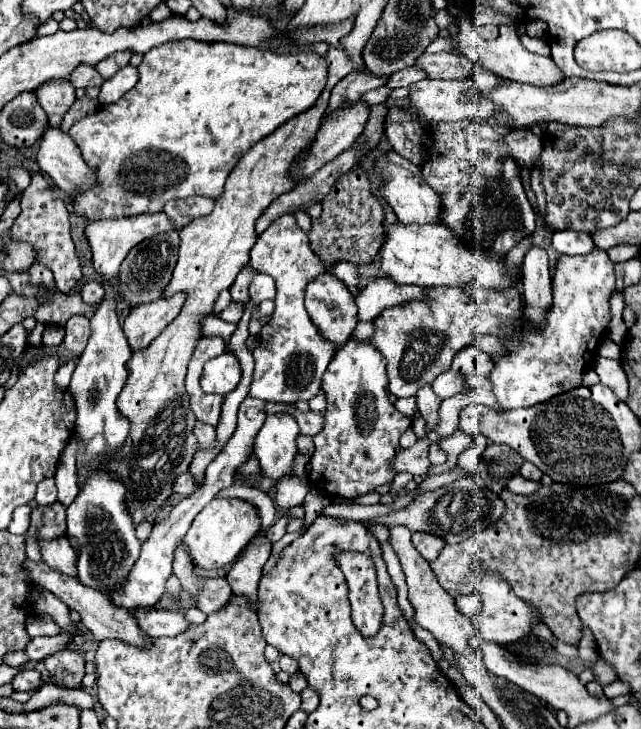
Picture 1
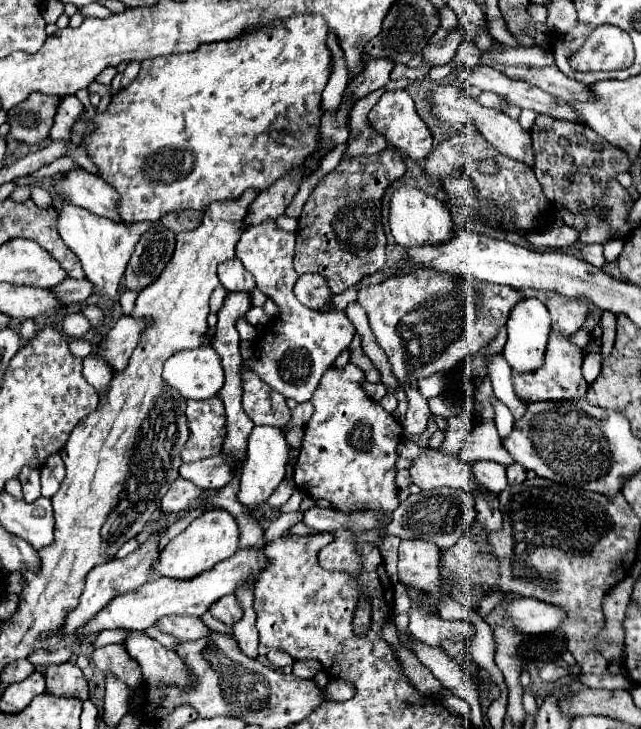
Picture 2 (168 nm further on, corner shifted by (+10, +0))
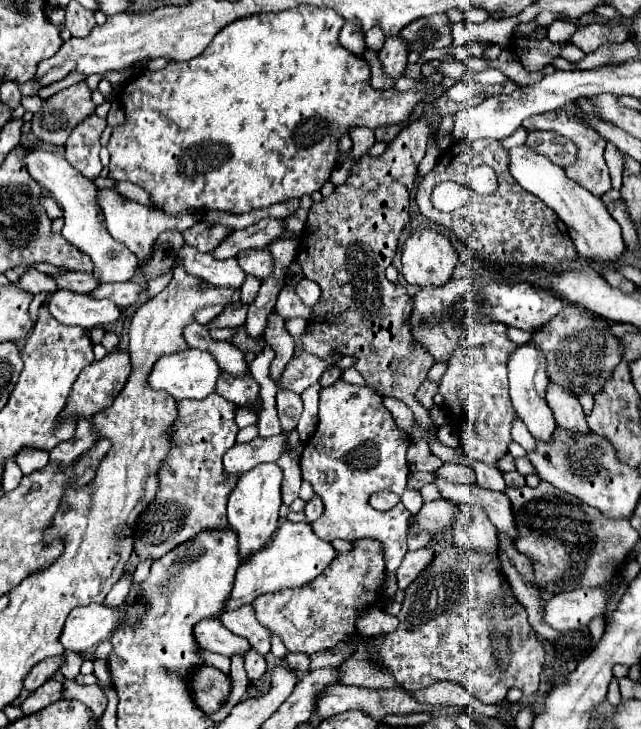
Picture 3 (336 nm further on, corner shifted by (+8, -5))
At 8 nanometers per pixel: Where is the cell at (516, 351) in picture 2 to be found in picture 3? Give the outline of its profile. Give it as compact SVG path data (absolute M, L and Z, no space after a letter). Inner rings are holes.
M529 344L519 346L509 358L509 390L511 390L513 408L515 408L517 416L523 420L523 424L529 428L529 432L535 436L537 442L551 442L553 432L557 428L557 424L553 420L553 412L545 400L545 392L547 392L547 384L549 384L545 366L547 366L547 362L543 360L543 352L537 348L531 348Z

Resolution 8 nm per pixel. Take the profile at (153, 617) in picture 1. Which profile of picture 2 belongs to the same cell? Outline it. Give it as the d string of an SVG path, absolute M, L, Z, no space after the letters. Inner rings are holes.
M167 615L165 619L157 619L155 625L159 631L169 633L177 637L179 641L187 639L199 639L209 633L209 629L201 623L199 617L179 617L179 615Z

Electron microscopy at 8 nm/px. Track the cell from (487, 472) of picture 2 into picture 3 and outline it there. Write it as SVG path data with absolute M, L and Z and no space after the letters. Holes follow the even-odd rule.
M443 464L435 472L435 476L449 480L449 482L457 482L457 484L473 484L473 480L475 480L471 468L467 468L465 464Z

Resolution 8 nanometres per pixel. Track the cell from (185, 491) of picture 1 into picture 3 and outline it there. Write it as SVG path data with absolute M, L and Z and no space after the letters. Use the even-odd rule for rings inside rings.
M287 434L271 436L271 438L261 438L257 436L255 440L247 444L235 444L233 448L227 450L223 458L223 466L227 474L245 474L257 464L263 462L277 462L277 458L285 452L287 448Z

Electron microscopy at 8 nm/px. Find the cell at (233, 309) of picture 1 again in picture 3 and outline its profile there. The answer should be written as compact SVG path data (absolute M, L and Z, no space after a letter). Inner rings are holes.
M240 302L230 304L209 323L208 327L211 329L240 326L245 323L247 312L248 305L242 305Z

